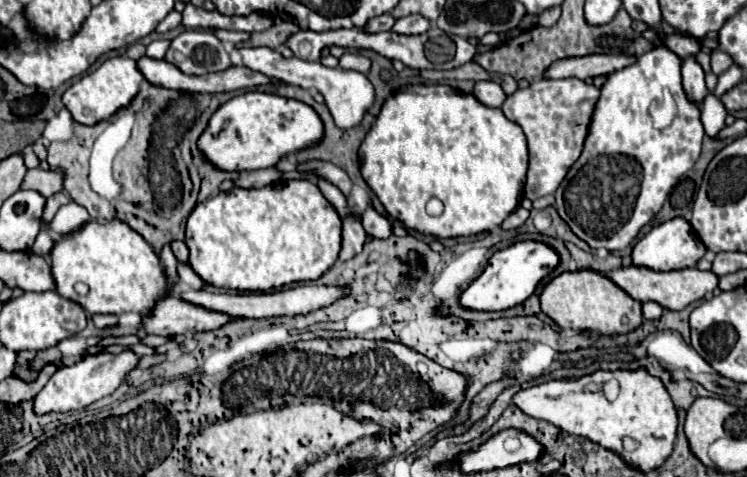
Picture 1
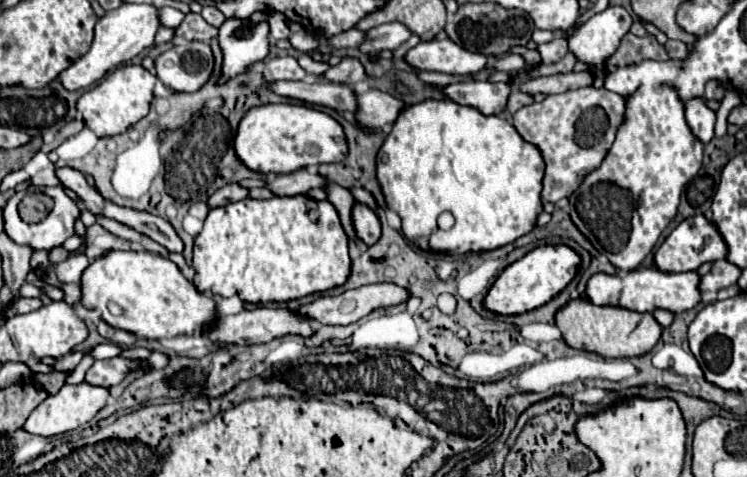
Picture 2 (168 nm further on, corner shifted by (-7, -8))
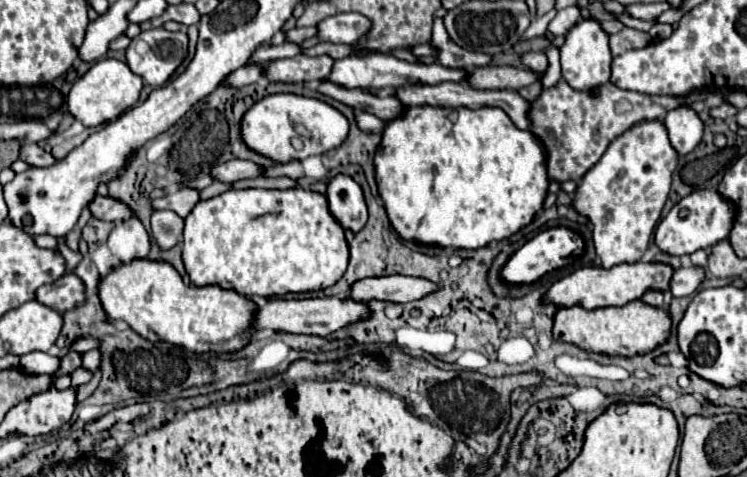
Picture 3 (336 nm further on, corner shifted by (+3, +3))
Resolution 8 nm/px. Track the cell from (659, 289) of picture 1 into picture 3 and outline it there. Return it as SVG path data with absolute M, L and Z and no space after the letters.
M637 262L637 264L617 264L613 268L599 268L599 266L583 266L569 276L561 278L551 286L545 294L545 302L559 304L561 308L579 304L587 310L605 308L605 306L625 306L633 300L639 300L647 290L669 292L669 280L673 276L673 268L663 262Z

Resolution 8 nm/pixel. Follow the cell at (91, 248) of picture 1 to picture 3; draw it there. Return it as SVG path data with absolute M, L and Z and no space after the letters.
M135 258L101 276L99 300L111 320L127 322L151 342L169 342L189 352L231 352L247 344L255 304L233 290L217 286L187 286L165 260Z

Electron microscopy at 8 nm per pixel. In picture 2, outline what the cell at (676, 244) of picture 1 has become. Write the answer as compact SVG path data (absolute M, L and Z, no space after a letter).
M695 215L679 223L671 231L671 235L661 243L661 247L655 253L657 269L661 271L697 271L703 263L713 263L717 259L725 259L727 255L727 243L721 237L719 229L713 221L709 221L705 215Z

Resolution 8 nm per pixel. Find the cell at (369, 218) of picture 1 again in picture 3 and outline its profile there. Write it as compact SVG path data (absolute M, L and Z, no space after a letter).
M335 176L327 186L329 210L335 220L353 232L359 232L367 222L367 206L361 186L349 176Z

